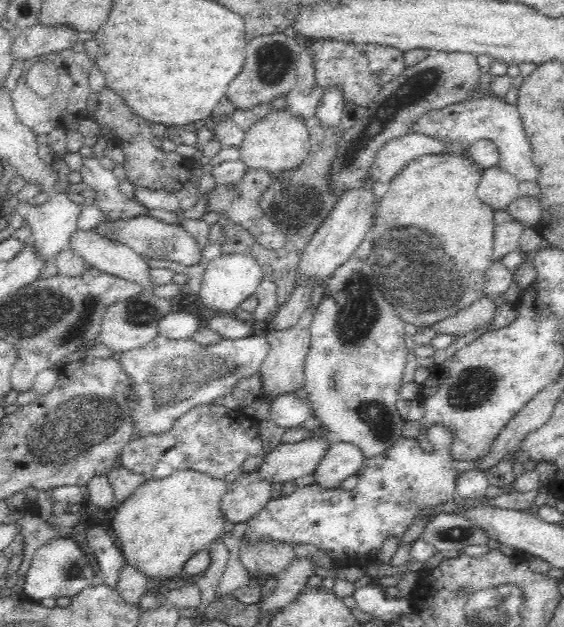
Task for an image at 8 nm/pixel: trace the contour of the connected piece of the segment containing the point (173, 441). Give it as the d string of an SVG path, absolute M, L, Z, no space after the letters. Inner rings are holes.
M200 404L181 415L166 433L134 437L122 448L118 465L139 473L146 480L168 477L179 469L224 479L231 471L240 472L246 459L262 453L258 423L259 420L245 415L231 404Z

